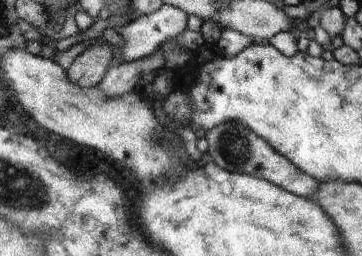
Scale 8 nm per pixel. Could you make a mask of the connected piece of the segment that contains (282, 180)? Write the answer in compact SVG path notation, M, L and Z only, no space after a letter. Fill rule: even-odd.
M237 122L219 124L205 134L205 139L209 144L207 153L213 157L216 166L228 172L244 173L267 180L299 197L310 198L319 186L319 181L297 170L291 162L287 161L287 158L283 158L277 150L273 150L265 140L261 140L255 132L247 130L243 124Z

